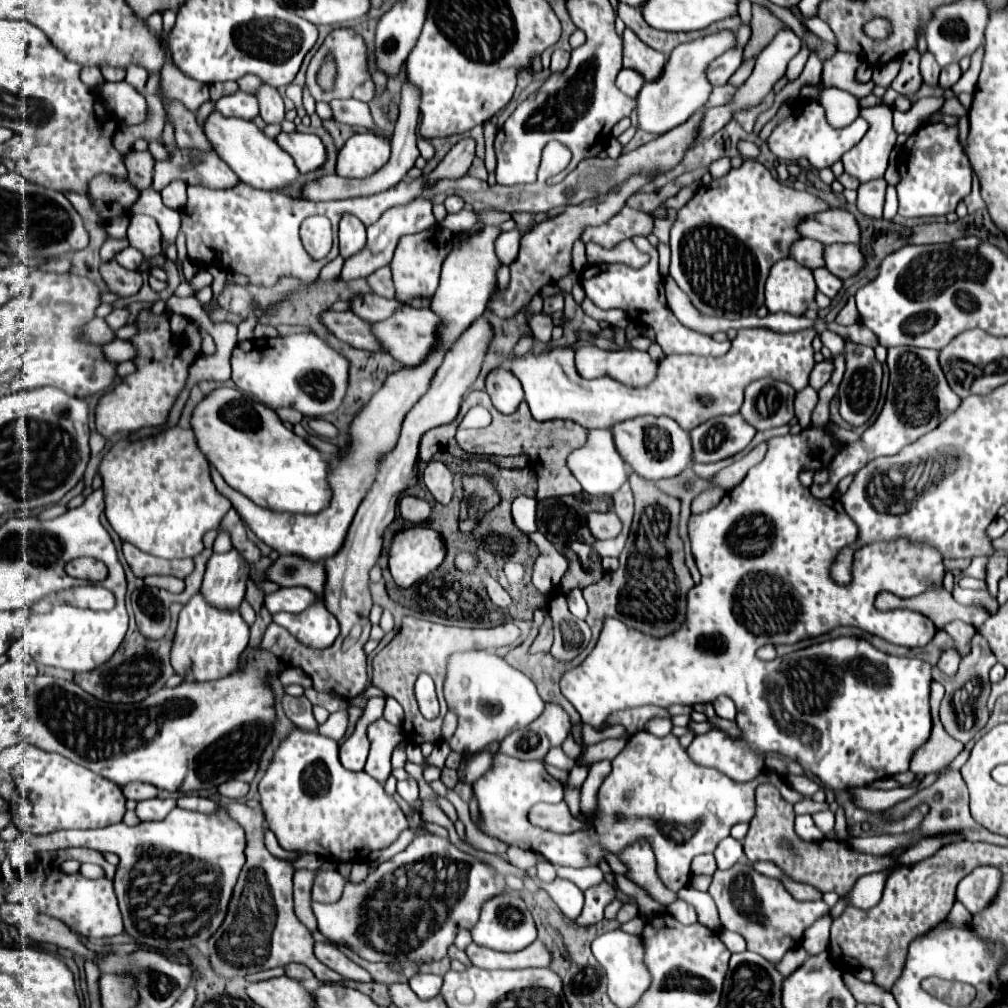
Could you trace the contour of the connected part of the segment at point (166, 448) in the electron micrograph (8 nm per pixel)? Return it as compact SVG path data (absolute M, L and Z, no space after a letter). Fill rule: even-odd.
M171 427L161 435L147 437L143 441L119 441L109 453L105 453L99 467L105 489L105 515L113 531L121 541L133 543L137 549L161 557L161 559L183 559L195 557L203 551L203 535L221 525L221 519L231 509L231 501L217 491L209 475L209 461L201 453L195 433L183 427Z

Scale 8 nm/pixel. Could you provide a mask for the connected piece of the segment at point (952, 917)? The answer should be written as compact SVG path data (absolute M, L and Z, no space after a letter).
M955 901L955 905L953 905L949 917L945 919L945 923L949 927L955 927L955 929L969 929L971 927L971 913L959 901Z

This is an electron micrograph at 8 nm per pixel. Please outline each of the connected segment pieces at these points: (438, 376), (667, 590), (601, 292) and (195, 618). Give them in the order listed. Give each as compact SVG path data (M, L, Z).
M481 317L473 325L469 325L469 329L465 329L465 333L453 345L453 349L449 349L441 367L433 375L427 393L405 415L397 445L391 451L387 451L385 455L381 455L375 481L355 513L355 519L353 519L351 529L349 529L349 537L345 539L345 549L333 561L325 561L325 573L327 573L325 605L337 617L337 621L341 625L341 633L339 633L337 641L329 649L309 649L309 647L301 645L297 639L293 639L289 631L281 629L275 623L271 623L267 627L267 631L261 639L261 645L259 645L261 651L273 653L285 667L303 669L313 679L313 687L317 691L337 691L345 699L351 699L351 697L363 693L369 685L367 655L363 651L363 645L369 639L369 631L371 631L369 611L373 605L371 593L369 593L369 569L379 559L383 531L395 519L395 509L397 509L397 501L399 501L401 493L417 483L417 461L419 461L417 447L419 447L421 435L437 425L445 425L445 423L455 419L467 387L475 381L475 377L481 369L489 339L491 339L491 327Z
M637 473L629 475L629 485L633 489L635 495L635 517L633 517L633 527L631 527L631 535L629 541L619 557L619 569L613 573L605 573L605 577L583 589L583 597L589 605L589 617L587 623L593 631L593 639L589 645L595 645L599 639L599 633L603 629L603 621L605 617L617 617L619 621L623 621L627 627L641 631L645 635L651 637L667 637L673 635L687 619L687 591L695 585L691 579L691 573L685 565L685 551L683 551L683 541L679 537L679 507L681 501L677 501L677 497L669 497L667 493L663 493L657 483L647 481L643 477L639 477Z
M633 237L635 247L641 253L649 255L649 263L641 269L633 269L623 263L601 263L601 265L587 265L581 271L581 285L585 289L585 295L599 307L599 309L623 309L629 319L633 319L639 325L651 325L657 333L657 343L661 345L665 355L703 355L703 357L721 357L729 351L731 343L723 341L717 343L709 335L695 333L687 329L683 323L677 321L677 317L671 313L665 301L665 287L663 277L659 273L657 263L657 249L645 239L645 237Z
M197 591L187 605L183 605L179 613L179 625L175 633L175 643L171 649L171 663L175 673L183 675L185 681L215 681L221 677L227 677L239 669L239 655L249 643L249 625L241 617L239 609L217 609L209 605L201 591Z

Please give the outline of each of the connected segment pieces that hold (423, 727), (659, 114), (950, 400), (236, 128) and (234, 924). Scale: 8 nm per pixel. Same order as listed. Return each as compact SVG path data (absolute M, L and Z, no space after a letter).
M403 617L403 629L399 631L399 635L395 635L395 639L373 657L373 685L379 687L385 695L395 697L405 709L405 721L401 725L405 741L425 743L425 741L441 741L443 739L441 725L443 725L443 717L447 711L441 711L441 715L433 721L423 719L423 715L417 711L413 683L415 683L417 675L425 671L433 677L437 693L441 695L445 673L447 673L447 659L453 653L461 653L461 651L471 651L471 629L437 625L437 623L417 619L417 617L415 619Z
M721 31L673 49L669 65L665 65L665 77L661 77L661 81L645 83L637 95L637 129L663 135L673 127L685 123L693 113L697 113L711 93L711 83L705 77L707 65L733 45L735 35L729 31Z
M893 347L887 353L887 367L891 373L889 379L889 391L883 405L883 411L879 413L877 421L863 433L861 441L851 443L845 447L845 455L837 455L833 459L833 465L829 467L829 483L825 485L811 485L811 493L817 499L827 499L833 495L837 483L845 475L855 475L861 467L865 467L869 461L877 457L887 457L899 453L903 447L917 441L921 435L933 431L947 415L951 415L957 405L961 403L959 395L949 387L941 365L939 365L939 351L935 349L919 349L919 347Z
M211 113L203 127L209 141L213 141L215 153L237 173L237 177L263 191L281 191L293 185L299 179L299 169L289 153L285 153L273 139L265 137L261 129L255 127L253 121L237 119L237 117L221 117L219 113Z
M221 799L221 805L233 813L233 819L247 833L247 863L237 879L229 909L221 927L209 939L209 961L211 969L223 977L245 977L263 969L273 969L289 963L307 965L321 983L343 981L339 973L317 961L313 955L313 937L311 931L295 917L293 913L293 863L287 859L273 857L265 847L265 813L249 807L243 801Z

